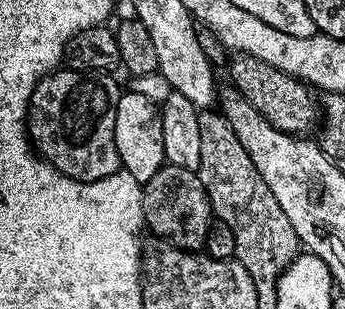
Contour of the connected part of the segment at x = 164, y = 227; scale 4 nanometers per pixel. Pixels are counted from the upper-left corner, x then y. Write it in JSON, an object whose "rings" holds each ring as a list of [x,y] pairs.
{"rings":[[[164,164],[142,187],[142,216],[151,235],[163,238],[182,250],[201,251],[212,221],[210,201],[197,173],[188,168]]]}

